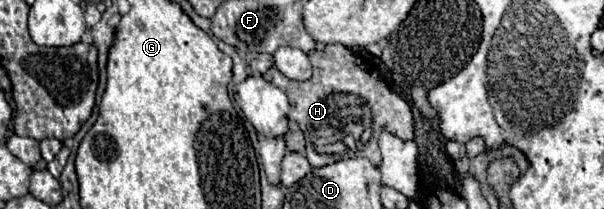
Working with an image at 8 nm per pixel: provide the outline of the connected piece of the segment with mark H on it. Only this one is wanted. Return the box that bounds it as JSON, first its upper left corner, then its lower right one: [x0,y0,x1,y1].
[263,44,413,168]

